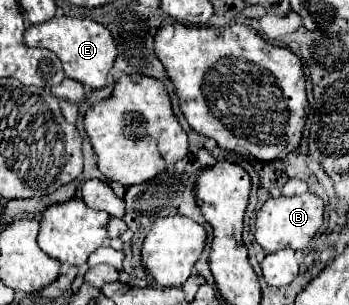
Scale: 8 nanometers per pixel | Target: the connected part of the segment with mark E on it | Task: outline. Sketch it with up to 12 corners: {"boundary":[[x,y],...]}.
{"boundary":[[53,17],[25,31],[65,75],[107,87],[117,43],[107,27]]}

